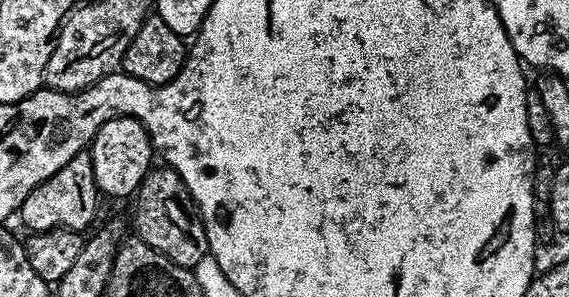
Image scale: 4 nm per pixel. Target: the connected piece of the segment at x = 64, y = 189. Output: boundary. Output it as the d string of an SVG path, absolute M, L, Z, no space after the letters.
M83 152L72 156L72 160L68 160L68 164L64 164L64 168L60 168L60 172L56 172L56 176L48 176L48 180L44 180L36 188L32 188L32 192L28 192L24 204L18 209L17 217L22 218L23 224L30 232L55 230L57 226L62 226L65 230L82 232L85 231L85 226L93 220L94 213L98 210L98 198L100 199L100 191L96 184L96 176L92 172L92 160L89 153Z

